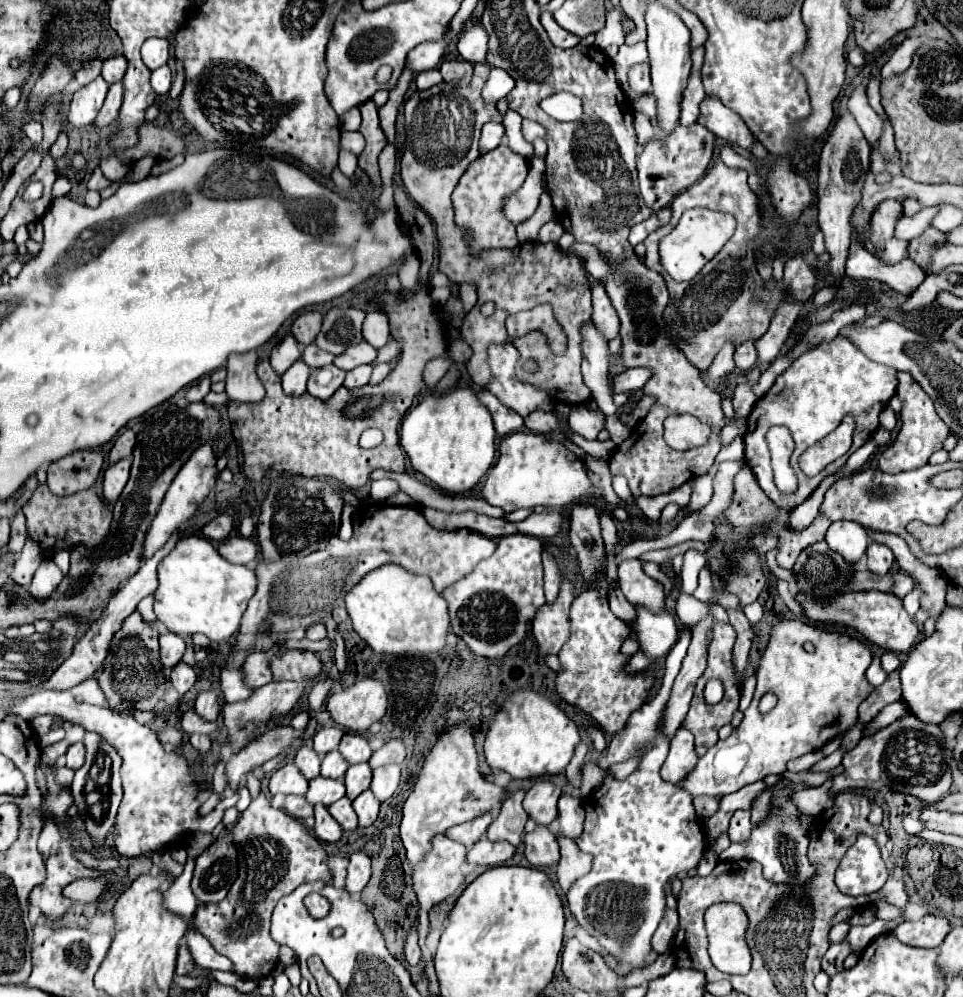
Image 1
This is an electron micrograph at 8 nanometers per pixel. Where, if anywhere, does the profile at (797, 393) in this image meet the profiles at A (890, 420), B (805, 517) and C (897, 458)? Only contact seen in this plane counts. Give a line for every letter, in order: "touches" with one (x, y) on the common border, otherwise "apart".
A: touches (880, 413)
B: touches (809, 496)
C: touches (897, 382)

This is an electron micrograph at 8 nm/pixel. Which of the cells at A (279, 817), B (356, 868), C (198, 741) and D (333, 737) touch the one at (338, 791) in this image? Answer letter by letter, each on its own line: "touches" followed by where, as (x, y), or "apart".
A: apart
B: apart
C: apart
D: apart

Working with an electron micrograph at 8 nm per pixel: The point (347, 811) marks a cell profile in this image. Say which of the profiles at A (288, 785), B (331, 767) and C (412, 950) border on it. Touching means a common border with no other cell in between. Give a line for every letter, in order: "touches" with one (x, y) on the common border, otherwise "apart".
A: apart
B: apart
C: apart

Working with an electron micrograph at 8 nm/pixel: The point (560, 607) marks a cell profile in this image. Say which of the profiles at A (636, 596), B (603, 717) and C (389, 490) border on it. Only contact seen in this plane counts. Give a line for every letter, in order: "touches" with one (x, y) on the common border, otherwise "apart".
A: apart
B: touches (569, 625)
C: apart

